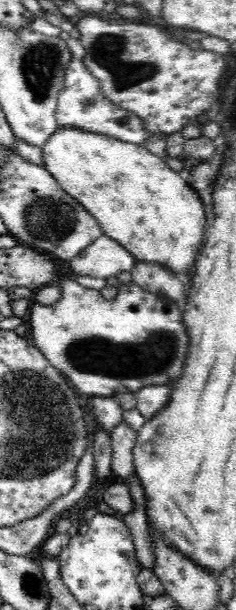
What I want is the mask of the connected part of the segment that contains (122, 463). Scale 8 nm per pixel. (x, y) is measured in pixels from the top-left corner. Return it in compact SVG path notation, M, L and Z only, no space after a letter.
M121 421L111 431L111 447L113 449L112 473L123 479L131 479L135 472L135 458L133 458L133 446L137 433L129 426L129 423Z

